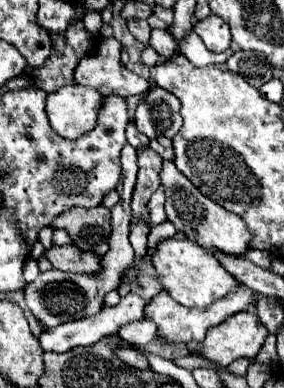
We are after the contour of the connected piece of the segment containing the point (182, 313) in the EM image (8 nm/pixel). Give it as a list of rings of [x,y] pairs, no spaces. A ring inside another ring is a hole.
[[[239,286],[235,292],[227,294],[225,298],[217,300],[215,304],[211,304],[209,308],[187,308],[187,306],[181,306],[177,300],[171,298],[171,294],[167,290],[161,290],[159,294],[155,294],[151,300],[149,300],[149,306],[145,306],[145,320],[151,320],[151,322],[157,322],[157,328],[161,330],[161,338],[163,342],[167,344],[187,344],[187,342],[203,342],[205,340],[205,332],[207,328],[211,326],[217,326],[221,324],[225,318],[241,312],[241,310],[247,310],[253,302],[253,290],[245,288],[245,286]]]

